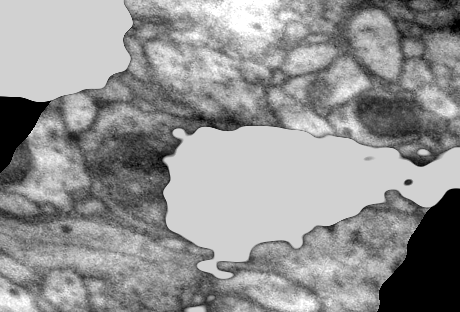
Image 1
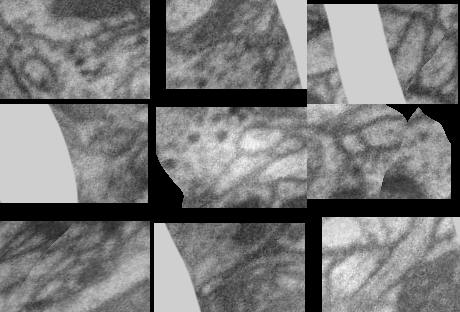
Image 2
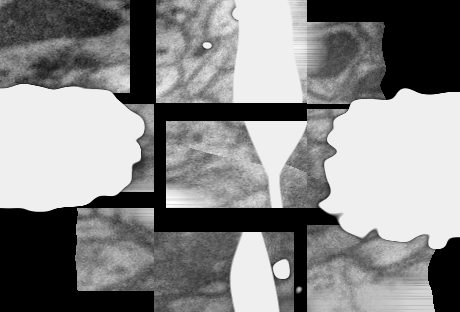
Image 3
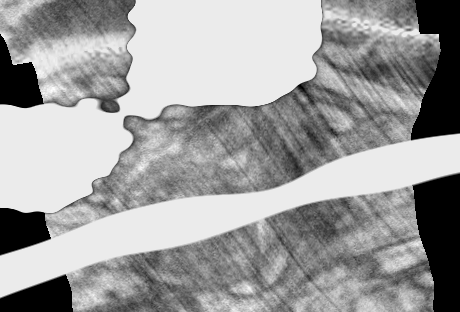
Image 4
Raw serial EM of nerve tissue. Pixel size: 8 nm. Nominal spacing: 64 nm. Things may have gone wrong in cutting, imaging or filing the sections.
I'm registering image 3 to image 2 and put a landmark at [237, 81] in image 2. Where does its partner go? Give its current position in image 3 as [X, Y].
[320, 296]

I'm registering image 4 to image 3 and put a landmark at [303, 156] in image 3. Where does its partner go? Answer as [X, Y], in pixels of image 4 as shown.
[293, 121]

